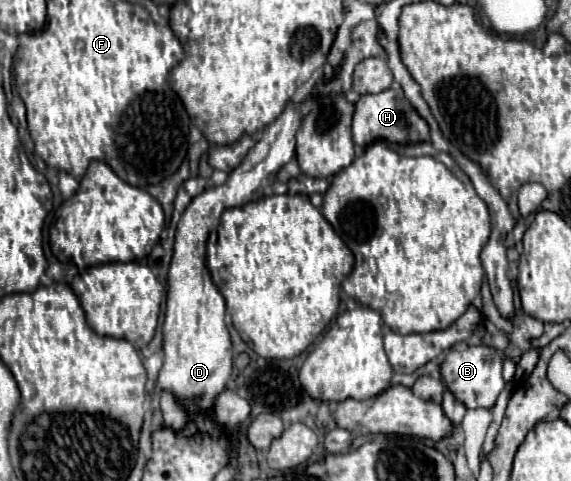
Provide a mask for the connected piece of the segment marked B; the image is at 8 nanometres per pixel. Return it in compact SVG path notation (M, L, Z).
M468 345L460 349L448 351L444 361L440 363L440 375L446 385L446 389L468 409L492 409L500 391L504 389L502 379L502 357L496 355L492 347L480 347L480 345Z

